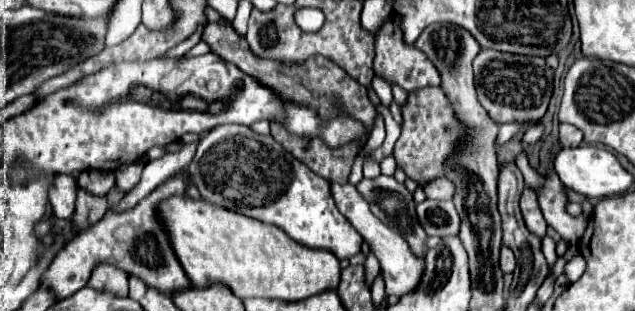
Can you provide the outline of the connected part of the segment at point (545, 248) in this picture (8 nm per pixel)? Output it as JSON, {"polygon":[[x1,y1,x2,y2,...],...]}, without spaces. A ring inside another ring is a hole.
{"polygon":[[544,236,542,238,542,252,544,252,546,262,548,262,548,268,550,268,548,274,552,274,552,266,558,260,558,256,556,256,556,244,554,244,554,240,550,236]]}

